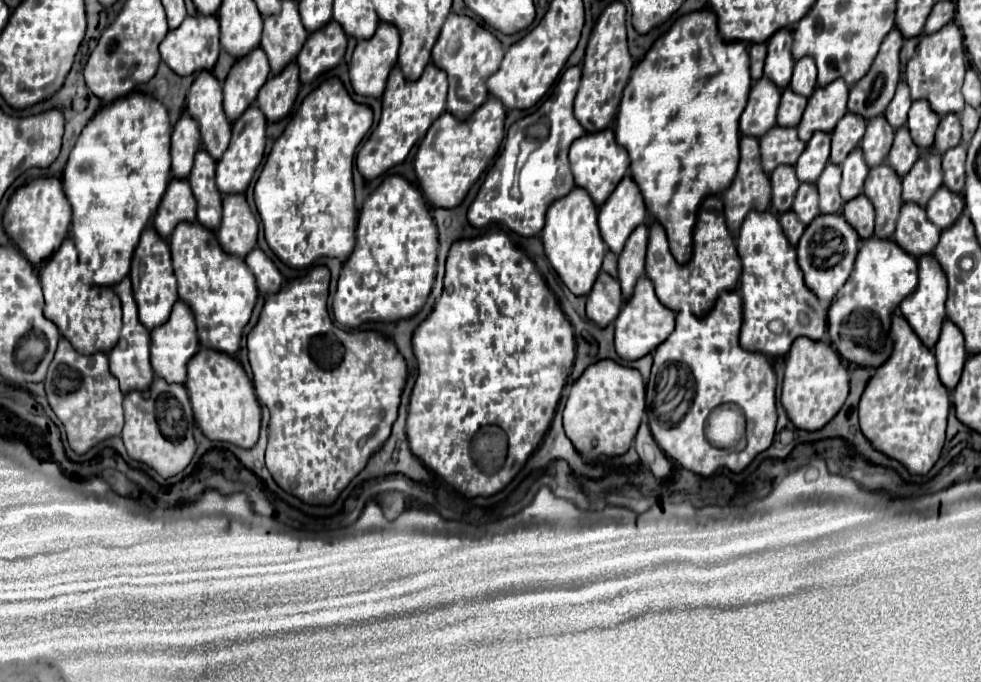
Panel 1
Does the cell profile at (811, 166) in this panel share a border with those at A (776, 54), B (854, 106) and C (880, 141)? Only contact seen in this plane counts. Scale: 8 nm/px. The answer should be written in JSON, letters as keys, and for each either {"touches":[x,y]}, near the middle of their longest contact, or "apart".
{"A":"apart","B":"apart","C":"apart"}

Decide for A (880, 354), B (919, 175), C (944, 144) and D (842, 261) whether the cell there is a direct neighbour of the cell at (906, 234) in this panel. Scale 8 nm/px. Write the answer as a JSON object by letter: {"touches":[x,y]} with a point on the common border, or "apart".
{"A":{"touches":[904,249]},"B":{"touches":[915,203]},"C":"apart","D":"apart"}

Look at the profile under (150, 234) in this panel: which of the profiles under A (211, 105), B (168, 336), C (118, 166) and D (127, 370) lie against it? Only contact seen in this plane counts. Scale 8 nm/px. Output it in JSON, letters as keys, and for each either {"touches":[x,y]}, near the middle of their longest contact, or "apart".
{"A":"apart","B":{"touches":[167,318]},"C":{"touches":[135,248]},"D":{"touches":[136,305]}}

